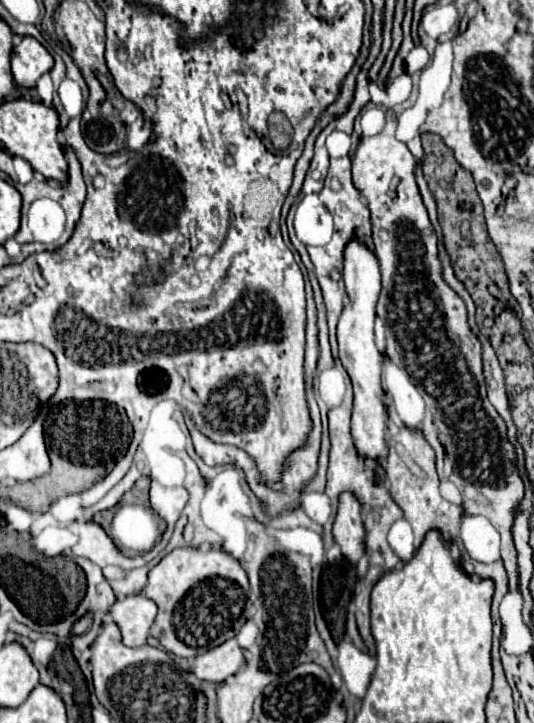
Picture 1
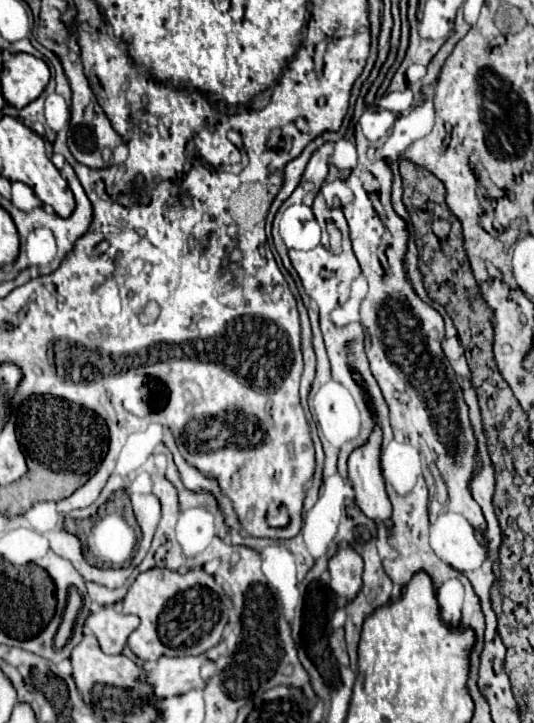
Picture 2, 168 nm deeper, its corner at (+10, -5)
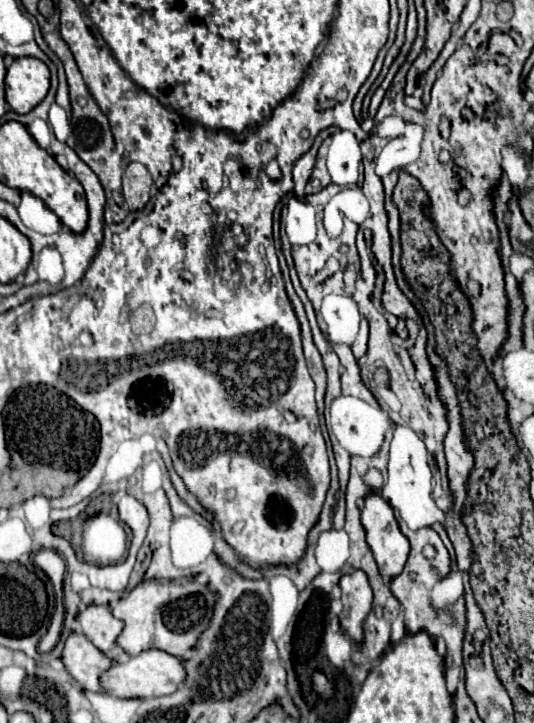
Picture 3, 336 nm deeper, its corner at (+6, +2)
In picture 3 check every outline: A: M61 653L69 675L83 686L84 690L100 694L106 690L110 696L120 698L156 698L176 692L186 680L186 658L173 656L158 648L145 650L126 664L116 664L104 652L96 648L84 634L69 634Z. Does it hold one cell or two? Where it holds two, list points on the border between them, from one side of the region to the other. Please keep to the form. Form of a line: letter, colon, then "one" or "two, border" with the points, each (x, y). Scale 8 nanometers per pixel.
A: two, border (116, 664), (113, 664), (100, 677), (100, 682), (104, 689)

